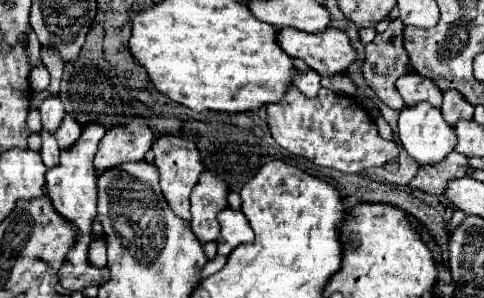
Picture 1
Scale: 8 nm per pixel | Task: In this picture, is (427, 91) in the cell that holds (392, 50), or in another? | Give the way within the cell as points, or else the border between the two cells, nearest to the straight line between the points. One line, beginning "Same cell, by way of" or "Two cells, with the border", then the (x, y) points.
Two cells, with the border (405, 106), (400, 92), (395, 88), (395, 84), (400, 77), (412, 71)

